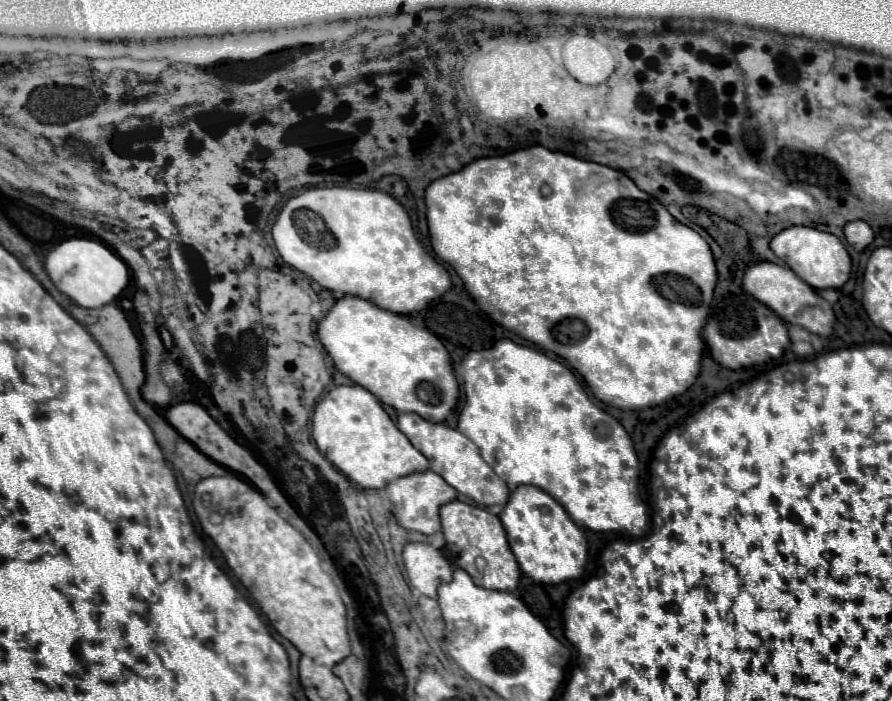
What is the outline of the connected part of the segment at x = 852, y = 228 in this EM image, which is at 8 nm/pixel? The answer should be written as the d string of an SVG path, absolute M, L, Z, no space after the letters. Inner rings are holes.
M855 220L855 222L847 222L845 224L845 238L847 242L857 250L863 252L871 242L873 242L873 230L867 222L863 220Z

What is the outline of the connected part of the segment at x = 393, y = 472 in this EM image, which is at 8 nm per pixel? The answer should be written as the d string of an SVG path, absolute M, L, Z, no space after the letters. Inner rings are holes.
M335 386L315 406L311 418L311 436L317 448L361 488L385 488L401 476L429 468L427 458L393 424L379 400L363 386Z

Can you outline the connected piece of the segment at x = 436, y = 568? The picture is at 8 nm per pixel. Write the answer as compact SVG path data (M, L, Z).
M409 542L403 550L403 562L409 582L429 598L437 598L439 586L453 578L449 560L441 550L425 542Z

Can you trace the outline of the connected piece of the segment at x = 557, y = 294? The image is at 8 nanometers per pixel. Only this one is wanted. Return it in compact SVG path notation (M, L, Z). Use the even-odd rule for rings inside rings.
M531 146L505 154L505 156L489 156L489 158L477 158L471 164L467 164L459 172L451 172L435 182L431 182L425 188L425 206L427 206L427 224L431 234L431 246L435 254L451 264L459 278L463 280L467 292L471 298L479 304L479 308L489 314L497 324L503 328L519 334L521 338L541 346L547 352L557 354L565 362L569 362L571 368L575 368L590 388L593 396L605 404L611 404L621 410L641 410L649 406L663 404L679 394L683 394L699 376L701 359L705 348L701 330L707 320L709 302L713 298L713 288L717 282L715 262L713 254L709 250L709 244L689 226L677 222L667 208L649 196L647 192L639 190L635 182L625 176L619 170L585 162L579 158L573 158L563 152L553 152L545 146ZM599 172L605 176L605 182L595 190L587 194L579 194L575 188L579 182L587 182L589 174Z

